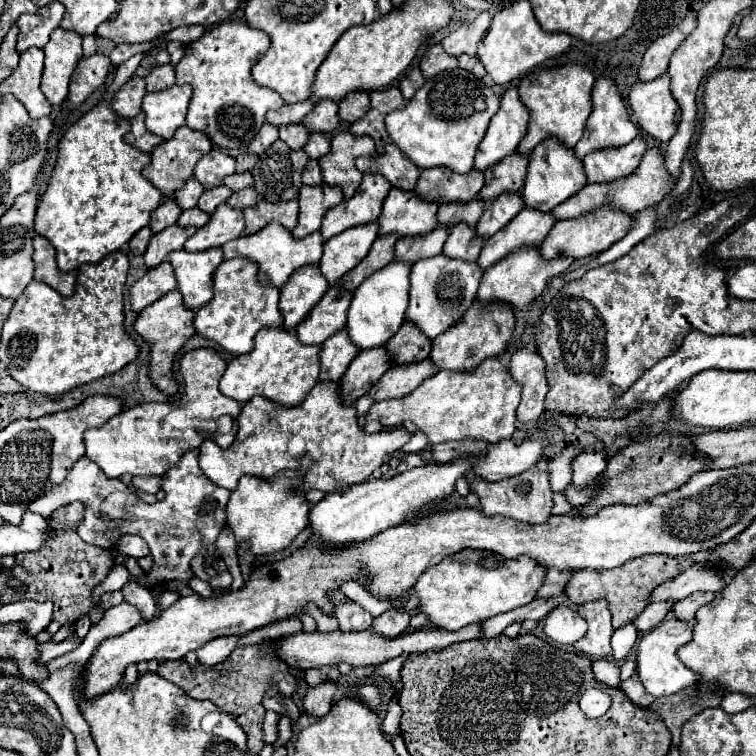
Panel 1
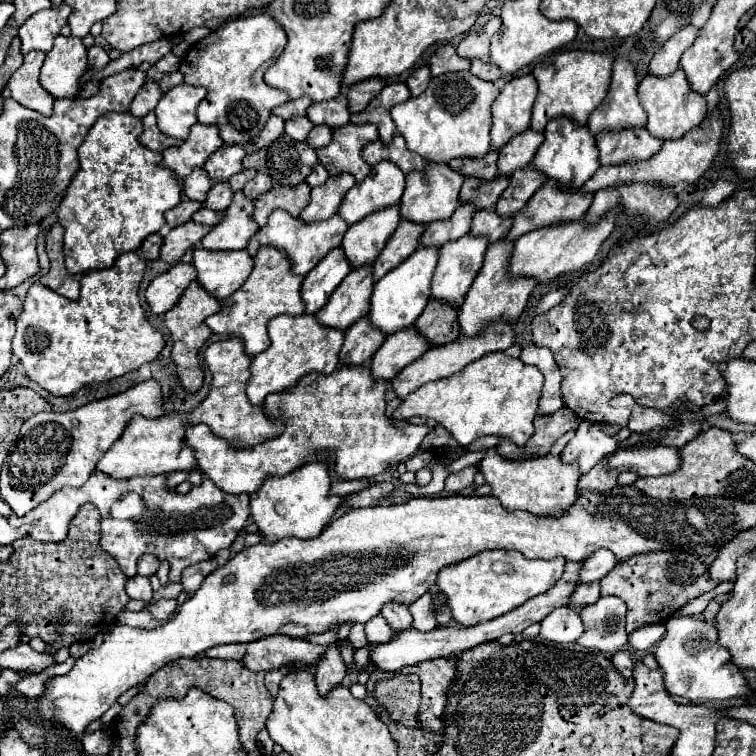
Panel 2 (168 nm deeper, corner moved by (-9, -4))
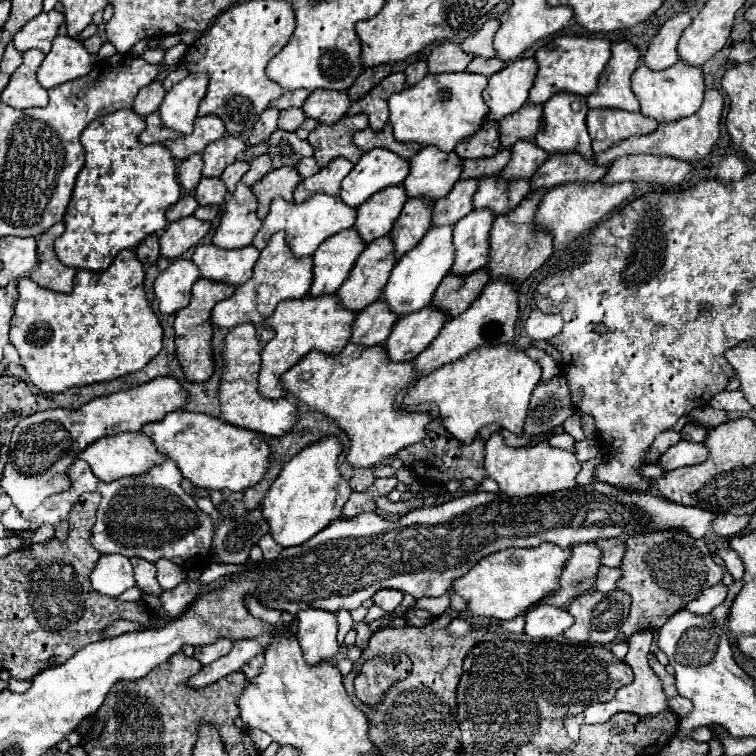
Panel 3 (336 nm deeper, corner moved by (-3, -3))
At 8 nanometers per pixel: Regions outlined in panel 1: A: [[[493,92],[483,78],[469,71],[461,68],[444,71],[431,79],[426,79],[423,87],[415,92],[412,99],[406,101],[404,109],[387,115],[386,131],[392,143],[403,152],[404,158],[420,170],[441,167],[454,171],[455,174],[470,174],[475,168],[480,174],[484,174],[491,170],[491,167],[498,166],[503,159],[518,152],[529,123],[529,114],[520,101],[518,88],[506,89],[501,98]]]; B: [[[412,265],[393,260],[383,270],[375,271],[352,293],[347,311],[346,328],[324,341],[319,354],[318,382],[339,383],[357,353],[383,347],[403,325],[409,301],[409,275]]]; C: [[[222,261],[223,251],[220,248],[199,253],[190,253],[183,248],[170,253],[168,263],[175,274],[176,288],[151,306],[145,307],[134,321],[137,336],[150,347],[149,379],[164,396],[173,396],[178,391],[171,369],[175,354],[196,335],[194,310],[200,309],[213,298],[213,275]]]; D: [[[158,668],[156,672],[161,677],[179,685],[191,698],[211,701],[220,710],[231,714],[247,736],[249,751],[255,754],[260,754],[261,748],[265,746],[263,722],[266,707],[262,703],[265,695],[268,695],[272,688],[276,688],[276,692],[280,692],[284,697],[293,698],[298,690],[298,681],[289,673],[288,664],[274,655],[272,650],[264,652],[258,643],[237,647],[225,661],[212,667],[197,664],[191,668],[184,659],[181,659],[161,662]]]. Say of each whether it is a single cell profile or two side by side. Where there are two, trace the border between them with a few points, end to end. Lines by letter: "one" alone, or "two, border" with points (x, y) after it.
A: two, border (500, 98), (499, 108), (492, 116), (486, 132), (477, 146), (473, 157), (474, 167)
B: two, border (346, 328), (347, 339), (359, 352)
C: two, border (176, 287), (182, 297), (183, 305), (193, 310)
D: one

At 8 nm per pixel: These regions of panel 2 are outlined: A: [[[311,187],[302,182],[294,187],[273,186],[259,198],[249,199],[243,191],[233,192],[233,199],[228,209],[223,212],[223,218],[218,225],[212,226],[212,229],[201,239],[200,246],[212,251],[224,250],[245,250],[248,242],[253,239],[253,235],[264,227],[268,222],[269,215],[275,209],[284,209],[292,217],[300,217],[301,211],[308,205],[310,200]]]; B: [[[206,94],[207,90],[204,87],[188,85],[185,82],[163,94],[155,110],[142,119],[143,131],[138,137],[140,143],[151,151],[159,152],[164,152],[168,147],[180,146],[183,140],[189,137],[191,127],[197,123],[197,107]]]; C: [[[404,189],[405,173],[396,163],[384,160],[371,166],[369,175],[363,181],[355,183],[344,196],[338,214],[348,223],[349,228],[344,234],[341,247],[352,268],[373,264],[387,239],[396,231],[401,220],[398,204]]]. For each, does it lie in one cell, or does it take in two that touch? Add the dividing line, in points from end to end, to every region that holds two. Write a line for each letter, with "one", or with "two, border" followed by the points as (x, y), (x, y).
A: two, border (255, 199), (252, 216), (261, 227)
B: two, border (155, 110), (156, 125), (169, 136), (182, 140)
C: two, border (397, 205), (375, 210), (363, 219), (349, 225)

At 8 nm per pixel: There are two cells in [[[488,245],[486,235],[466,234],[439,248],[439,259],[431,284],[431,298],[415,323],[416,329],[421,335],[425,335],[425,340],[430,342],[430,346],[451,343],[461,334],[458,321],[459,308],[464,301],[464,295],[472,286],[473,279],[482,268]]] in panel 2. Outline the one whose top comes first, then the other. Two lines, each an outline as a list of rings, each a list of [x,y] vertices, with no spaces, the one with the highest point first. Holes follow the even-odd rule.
[[[466,234],[450,241],[439,248],[439,259],[432,278],[431,298],[438,298],[444,302],[450,302],[453,306],[460,308],[464,301],[468,289],[472,286],[473,279],[476,278],[489,245],[486,235]]]
[[[430,298],[430,301],[420,318],[416,320],[415,327],[430,346],[444,345],[461,334],[458,321],[459,308],[444,302],[438,298]]]

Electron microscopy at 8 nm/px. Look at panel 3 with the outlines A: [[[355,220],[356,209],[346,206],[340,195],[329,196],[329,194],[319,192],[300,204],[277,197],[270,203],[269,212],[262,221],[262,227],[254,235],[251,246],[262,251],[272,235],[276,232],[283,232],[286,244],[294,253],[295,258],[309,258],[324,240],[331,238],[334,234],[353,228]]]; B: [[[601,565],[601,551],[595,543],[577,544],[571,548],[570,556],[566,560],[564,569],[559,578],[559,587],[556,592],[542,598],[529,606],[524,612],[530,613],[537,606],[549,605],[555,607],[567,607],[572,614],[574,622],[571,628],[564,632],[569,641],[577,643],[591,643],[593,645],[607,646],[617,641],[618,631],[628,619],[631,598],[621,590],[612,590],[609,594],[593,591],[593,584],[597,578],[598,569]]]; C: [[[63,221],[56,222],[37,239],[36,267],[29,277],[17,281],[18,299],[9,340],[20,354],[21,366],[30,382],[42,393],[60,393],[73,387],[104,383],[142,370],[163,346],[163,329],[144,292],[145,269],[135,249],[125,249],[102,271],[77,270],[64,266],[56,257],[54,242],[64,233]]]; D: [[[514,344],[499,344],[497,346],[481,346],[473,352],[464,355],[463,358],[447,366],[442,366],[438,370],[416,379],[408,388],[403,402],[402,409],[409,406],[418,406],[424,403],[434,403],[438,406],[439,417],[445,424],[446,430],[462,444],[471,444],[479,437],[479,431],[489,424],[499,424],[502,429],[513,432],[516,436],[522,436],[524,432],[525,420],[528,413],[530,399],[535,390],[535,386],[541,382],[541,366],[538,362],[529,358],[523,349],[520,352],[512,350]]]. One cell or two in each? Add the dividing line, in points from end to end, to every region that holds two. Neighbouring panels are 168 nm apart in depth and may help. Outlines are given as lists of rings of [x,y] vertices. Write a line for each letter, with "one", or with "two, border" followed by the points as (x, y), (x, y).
A: one
B: two, border (592, 591), (577, 595), (567, 606)
C: two, border (77, 270), (73, 277), (72, 288), (68, 293), (47, 289), (28, 277)
D: one

